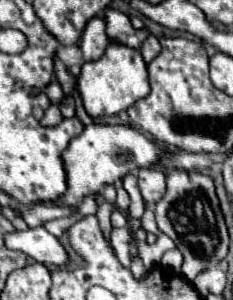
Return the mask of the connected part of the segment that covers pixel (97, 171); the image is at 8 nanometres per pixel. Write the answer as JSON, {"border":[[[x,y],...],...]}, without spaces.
{"border":[[[90,124],[84,128],[80,136],[70,140],[62,158],[68,174],[68,190],[66,194],[52,202],[58,206],[76,206],[88,194],[98,192],[104,184],[114,184],[132,172],[134,168],[156,166],[164,158],[166,150],[152,138],[146,138],[144,132],[132,128],[130,124]]]}

